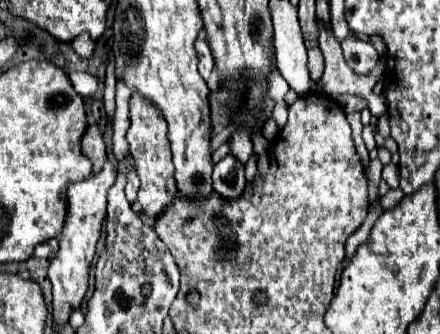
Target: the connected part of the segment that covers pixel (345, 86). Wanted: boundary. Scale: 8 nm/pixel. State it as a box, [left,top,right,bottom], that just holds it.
[317,20,385,116]

